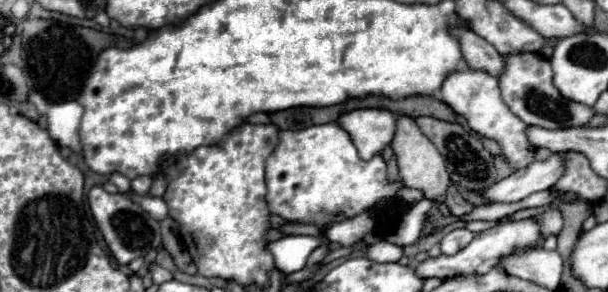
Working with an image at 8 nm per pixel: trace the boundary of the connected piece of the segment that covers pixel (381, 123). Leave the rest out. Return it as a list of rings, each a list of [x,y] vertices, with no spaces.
[[[375,108],[353,110],[339,118],[339,124],[349,132],[363,160],[371,160],[373,156],[383,154],[385,146],[393,142],[395,122],[395,114]]]

